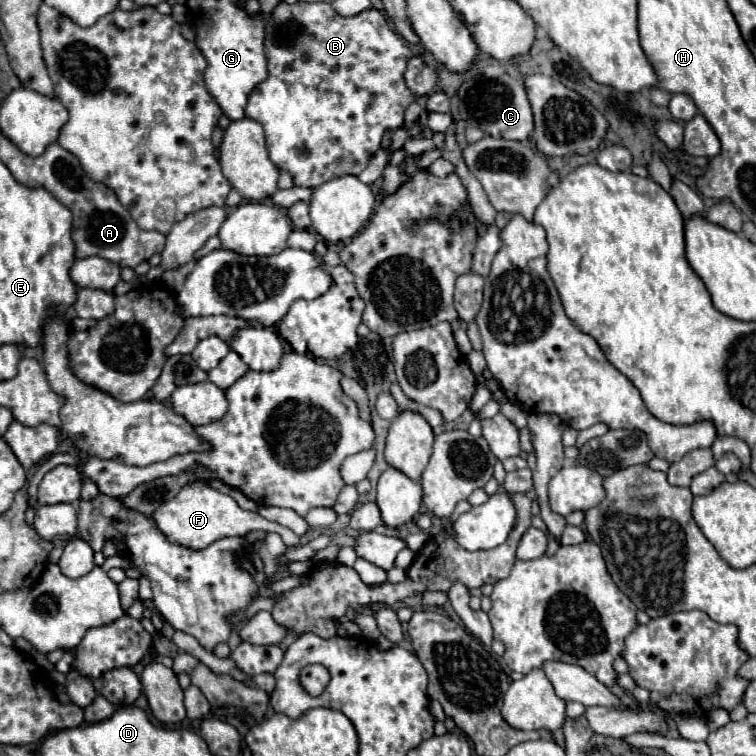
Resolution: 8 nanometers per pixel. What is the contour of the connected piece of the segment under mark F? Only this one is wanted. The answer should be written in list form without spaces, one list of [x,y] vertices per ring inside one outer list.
[[[195,481],[195,483],[185,485],[173,499],[165,501],[153,513],[153,519],[157,521],[157,527],[167,535],[169,541],[191,547],[191,549],[205,549],[217,539],[243,537],[251,531],[275,531],[281,535],[285,545],[299,545],[299,537],[291,529],[281,527],[279,523],[271,523],[255,511],[241,509],[233,497],[211,487],[207,481]]]

